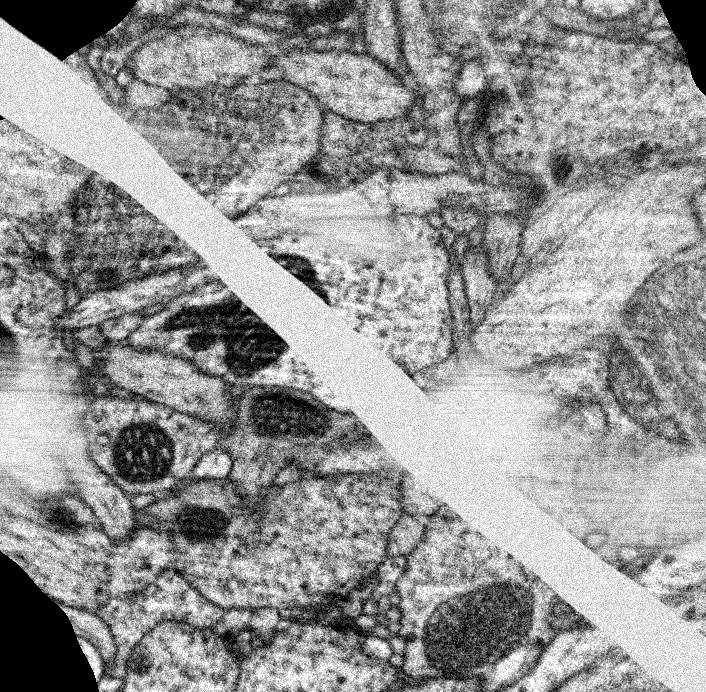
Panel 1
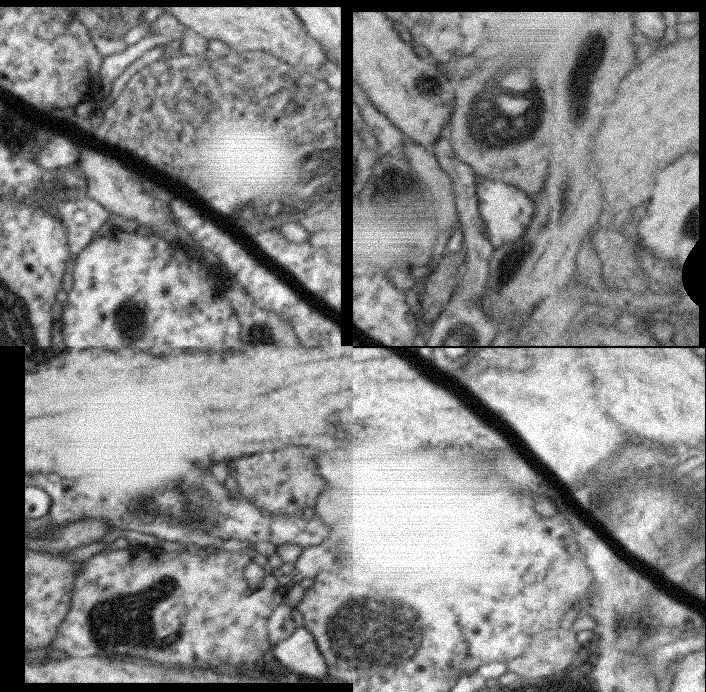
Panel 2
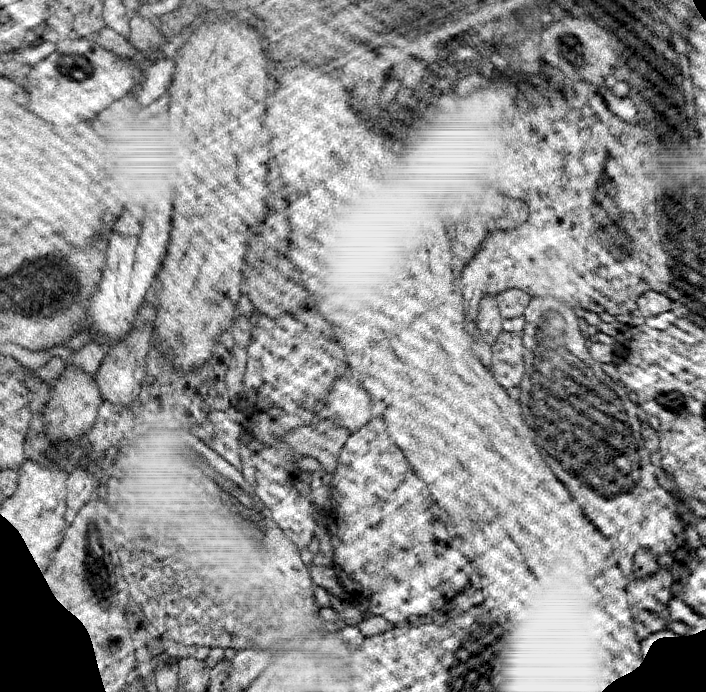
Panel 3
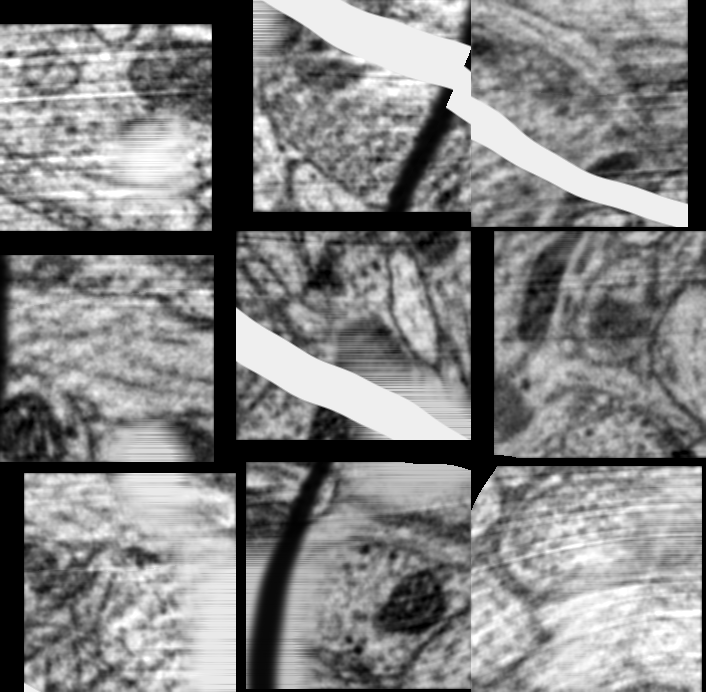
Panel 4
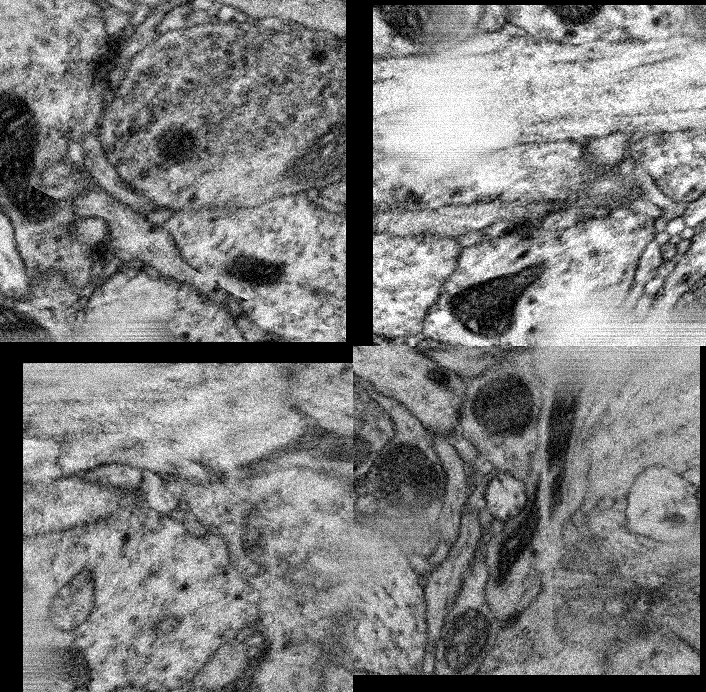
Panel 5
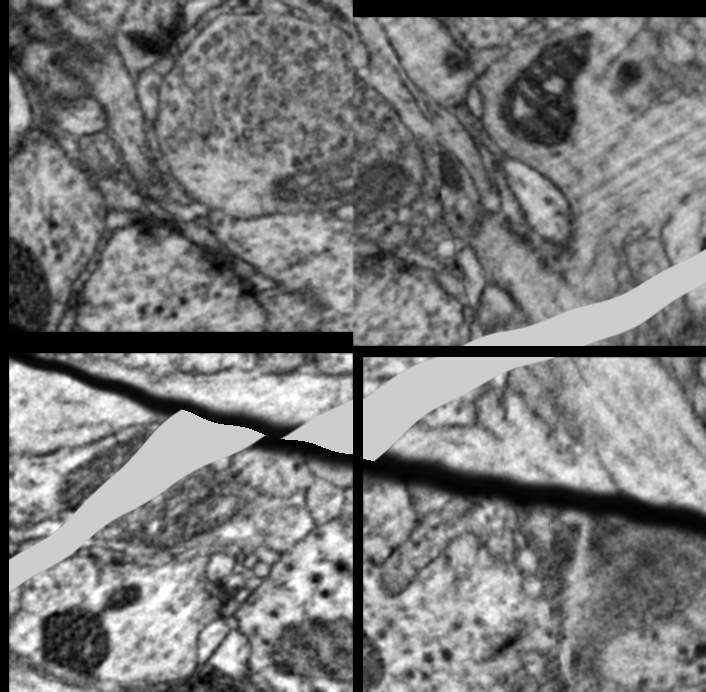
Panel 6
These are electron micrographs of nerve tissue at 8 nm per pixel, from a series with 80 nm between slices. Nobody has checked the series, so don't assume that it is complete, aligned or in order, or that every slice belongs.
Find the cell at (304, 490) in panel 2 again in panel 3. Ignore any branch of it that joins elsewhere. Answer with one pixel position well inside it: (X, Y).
(508, 366)

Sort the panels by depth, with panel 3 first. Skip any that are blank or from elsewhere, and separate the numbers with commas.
3, 6, 2, 5, 4, 1

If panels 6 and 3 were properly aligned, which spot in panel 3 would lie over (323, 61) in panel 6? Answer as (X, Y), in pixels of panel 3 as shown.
(137, 525)

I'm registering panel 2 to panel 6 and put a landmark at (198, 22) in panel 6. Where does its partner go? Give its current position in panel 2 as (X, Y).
(116, 78)

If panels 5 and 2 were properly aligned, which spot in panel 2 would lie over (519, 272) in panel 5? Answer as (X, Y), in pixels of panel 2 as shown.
(146, 588)

